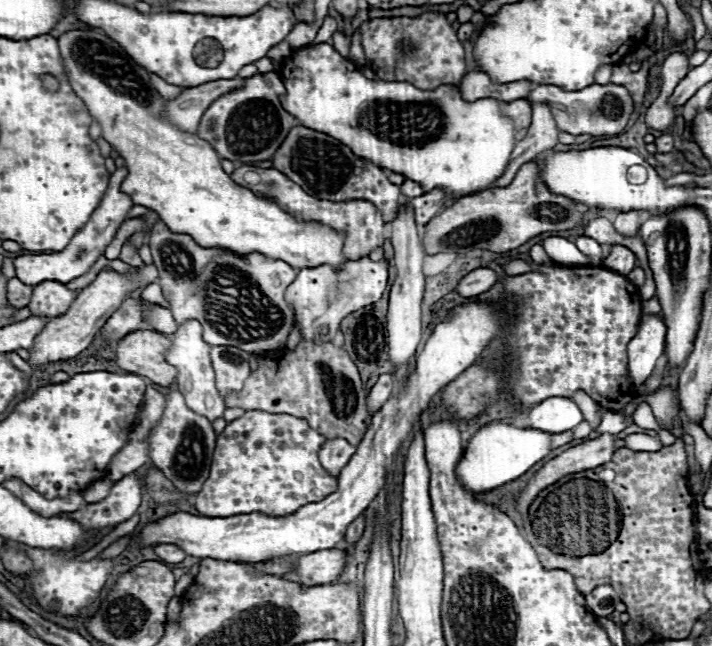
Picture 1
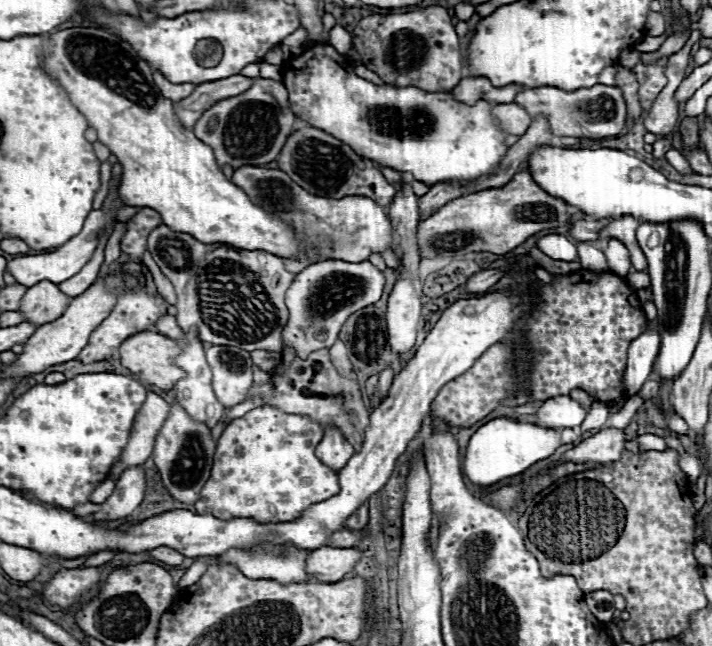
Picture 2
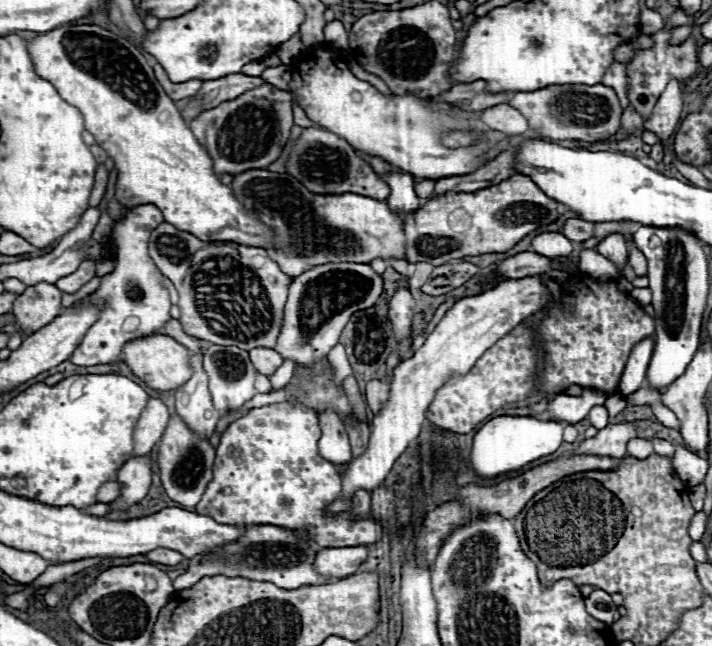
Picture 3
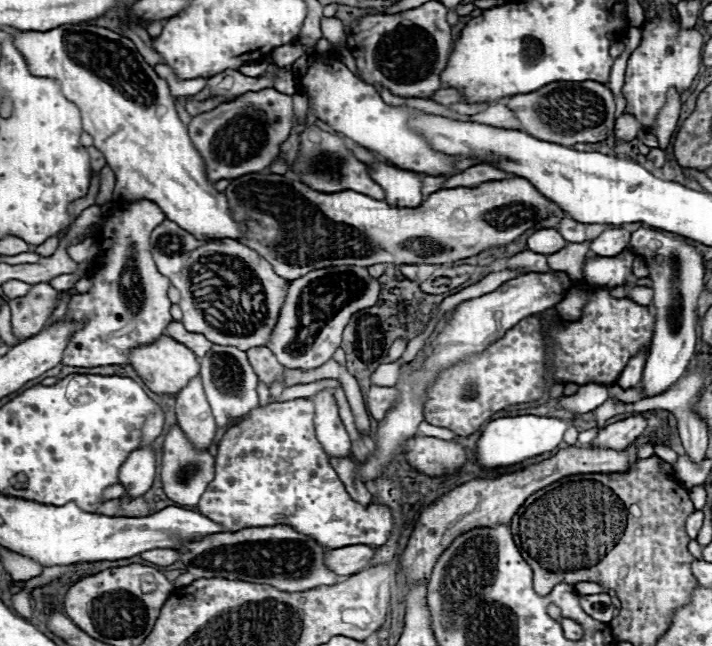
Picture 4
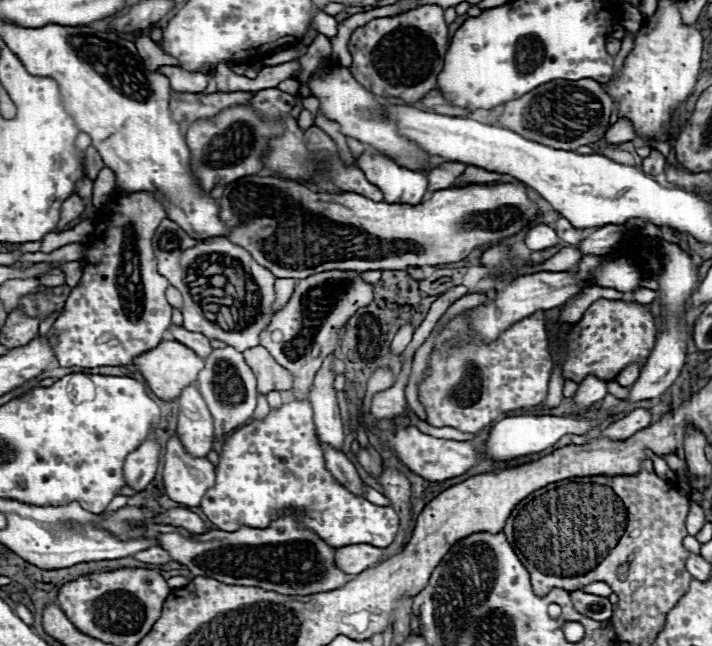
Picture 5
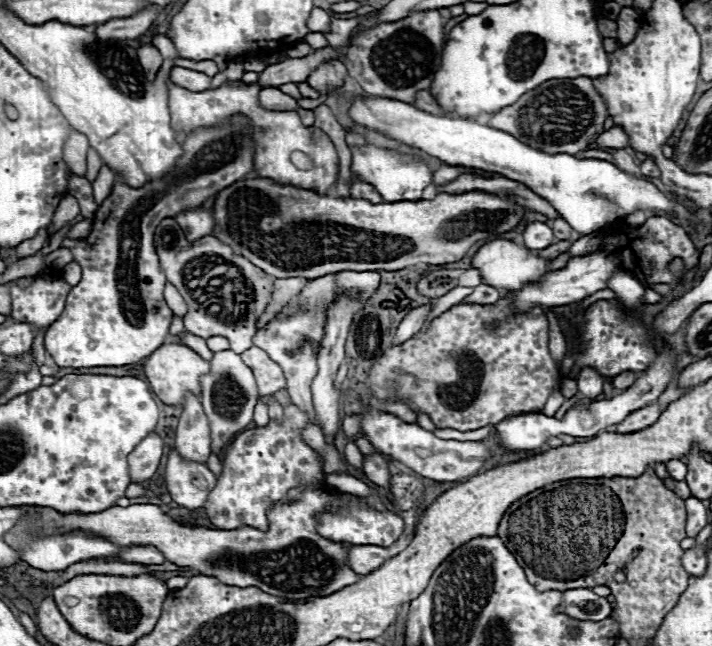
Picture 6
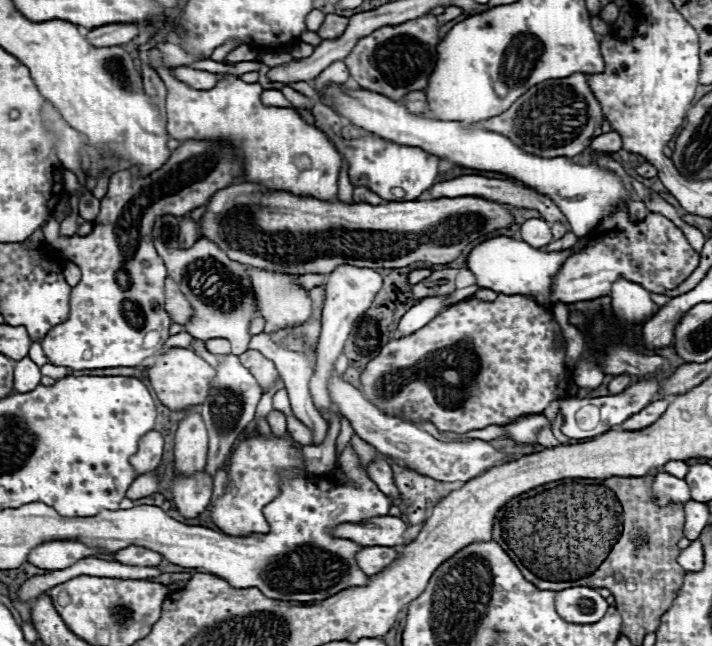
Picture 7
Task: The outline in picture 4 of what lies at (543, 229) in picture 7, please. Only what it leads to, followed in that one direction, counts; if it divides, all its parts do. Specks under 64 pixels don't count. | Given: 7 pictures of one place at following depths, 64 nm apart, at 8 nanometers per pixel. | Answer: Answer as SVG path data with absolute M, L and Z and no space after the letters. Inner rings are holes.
M554 228L538 230L528 238L528 250L538 252L538 254L546 254L546 256L560 252L566 246L568 246L568 242Z

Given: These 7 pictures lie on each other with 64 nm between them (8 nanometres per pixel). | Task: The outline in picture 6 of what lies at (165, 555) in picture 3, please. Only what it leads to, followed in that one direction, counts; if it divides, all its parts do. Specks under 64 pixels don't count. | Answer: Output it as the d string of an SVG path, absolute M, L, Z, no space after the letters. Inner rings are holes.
M134 546L134 548L118 554L118 556L122 560L134 562L134 564L162 564L166 560L164 554L154 546Z

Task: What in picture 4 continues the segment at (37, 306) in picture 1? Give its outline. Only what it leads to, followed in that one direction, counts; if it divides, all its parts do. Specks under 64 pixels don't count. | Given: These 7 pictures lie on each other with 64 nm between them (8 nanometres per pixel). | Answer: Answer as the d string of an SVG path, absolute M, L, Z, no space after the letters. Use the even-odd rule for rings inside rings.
M40 282L34 284L26 296L8 302L12 308L12 330L18 340L26 340L44 328L44 324L56 310L56 300L58 290L54 290L50 284Z

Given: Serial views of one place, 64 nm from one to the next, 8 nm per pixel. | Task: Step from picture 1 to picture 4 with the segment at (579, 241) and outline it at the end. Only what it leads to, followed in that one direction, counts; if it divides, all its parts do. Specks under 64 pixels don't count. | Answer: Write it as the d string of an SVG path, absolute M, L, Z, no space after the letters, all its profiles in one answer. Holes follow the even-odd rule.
M624 252L616 258L606 258L606 256L586 256L582 272L584 278L590 284L596 286L622 286L622 284L630 284L628 274L632 272L632 252Z

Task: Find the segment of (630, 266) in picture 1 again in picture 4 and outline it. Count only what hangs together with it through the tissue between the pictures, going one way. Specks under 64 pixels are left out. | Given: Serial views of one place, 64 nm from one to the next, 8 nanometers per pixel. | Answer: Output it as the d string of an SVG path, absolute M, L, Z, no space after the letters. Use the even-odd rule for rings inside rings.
M606 230L596 240L592 240L590 252L596 254L596 256L606 254L608 258L614 258L614 256L622 254L622 250L628 246L628 242L630 242L630 232L626 232L626 230Z

